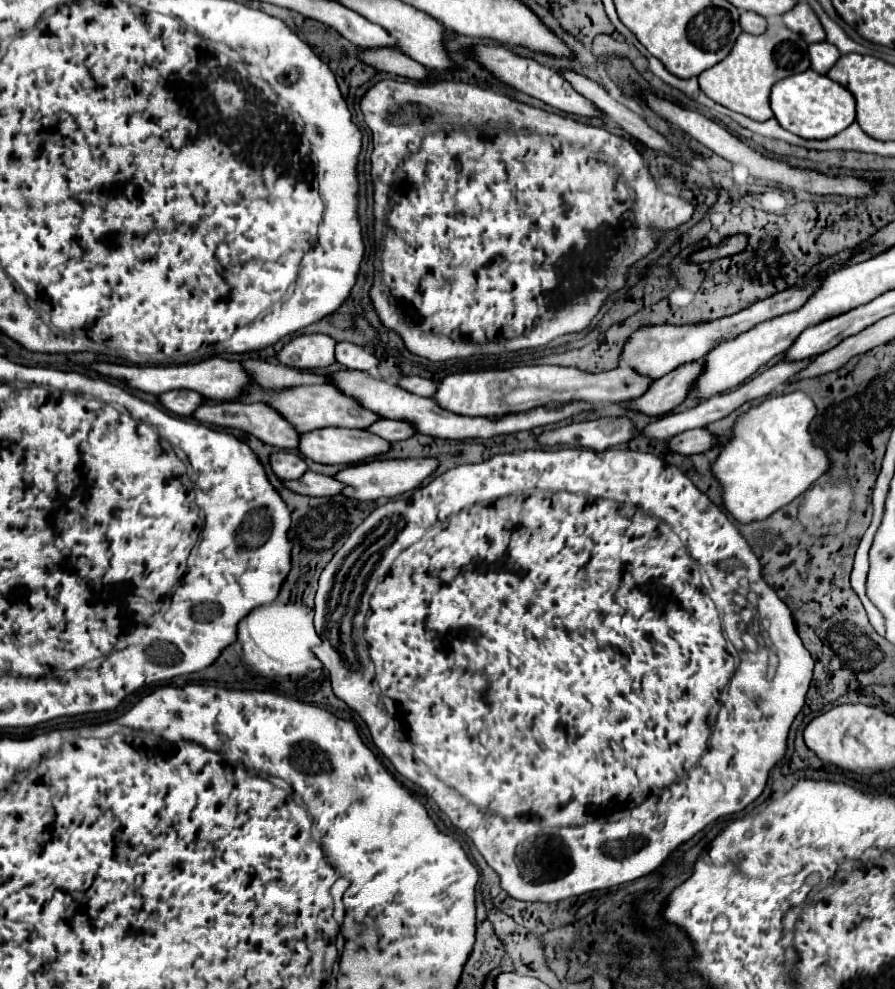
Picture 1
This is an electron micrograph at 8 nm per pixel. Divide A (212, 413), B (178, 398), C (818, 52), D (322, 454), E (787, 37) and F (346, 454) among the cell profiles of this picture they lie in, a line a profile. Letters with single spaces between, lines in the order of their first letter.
A
B
C
D F
E

